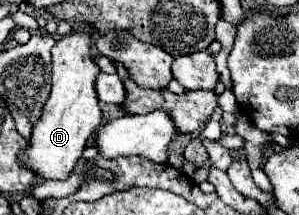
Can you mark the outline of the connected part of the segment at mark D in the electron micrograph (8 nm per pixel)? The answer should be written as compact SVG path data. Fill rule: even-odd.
M86 23L74 33L60 37L60 41L52 47L52 91L38 125L32 129L30 147L20 155L20 161L34 173L42 175L44 181L66 179L76 161L82 157L86 141L102 123L102 111L94 91L94 79L100 75L100 69L94 63L92 31L94 27Z

